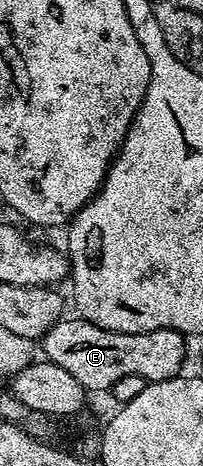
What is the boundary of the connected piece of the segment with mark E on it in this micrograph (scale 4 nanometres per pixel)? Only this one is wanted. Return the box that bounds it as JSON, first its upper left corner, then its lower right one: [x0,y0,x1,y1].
[43,318,186,393]

